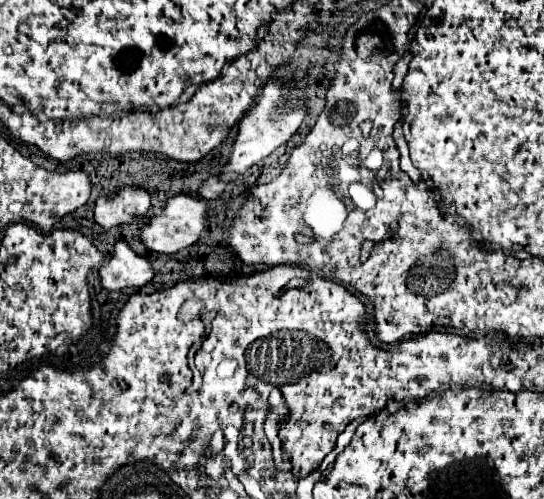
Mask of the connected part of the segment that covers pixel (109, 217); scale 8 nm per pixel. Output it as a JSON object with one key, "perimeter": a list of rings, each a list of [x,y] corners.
{"perimeter":[[[120,188],[114,198],[98,198],[94,206],[94,218],[104,228],[124,226],[140,220],[150,210],[150,194],[140,188]]]}

